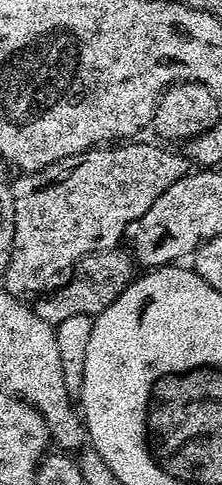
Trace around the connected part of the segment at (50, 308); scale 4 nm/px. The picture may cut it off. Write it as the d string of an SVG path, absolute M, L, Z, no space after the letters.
M125 248L101 249L99 253L89 253L87 257L81 257L72 266L72 272L65 278L67 281L59 289L51 288L43 292L35 300L39 301L33 302L32 308L41 321L47 321L53 326L64 323L64 319L77 313L93 319L105 311L134 282L135 276L136 262Z

